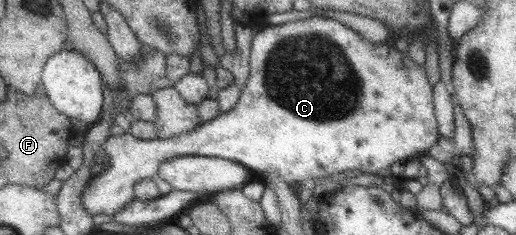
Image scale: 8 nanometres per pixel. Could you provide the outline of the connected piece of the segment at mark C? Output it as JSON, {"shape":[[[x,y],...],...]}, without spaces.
{"shape":[[[312,16],[277,25],[265,23],[252,36],[248,59],[249,74],[241,88],[241,93],[239,93],[239,100],[234,104],[233,108],[230,108],[227,112],[219,113],[215,118],[207,120],[207,122],[201,123],[201,125],[197,125],[191,131],[179,133],[179,135],[164,139],[155,137],[151,140],[139,140],[133,138],[128,132],[122,135],[107,137],[103,145],[101,145],[101,155],[110,157],[107,162],[109,167],[107,167],[107,170],[103,170],[87,181],[87,186],[83,187],[83,191],[81,191],[81,206],[83,206],[85,212],[89,212],[91,215],[107,214],[113,216],[113,213],[125,207],[125,204],[131,202],[131,199],[134,198],[132,188],[137,180],[143,180],[143,178],[153,179],[155,172],[157,172],[157,164],[159,162],[165,162],[169,158],[175,158],[175,156],[221,157],[242,164],[248,169],[261,174],[265,171],[277,173],[279,178],[288,183],[300,183],[302,180],[307,180],[307,178],[330,177],[335,172],[345,172],[345,170],[360,170],[362,173],[376,173],[378,170],[383,170],[383,168],[389,168],[397,160],[405,162],[407,160],[413,160],[417,156],[423,156],[423,154],[427,154],[429,147],[437,143],[440,134],[435,120],[431,85],[427,80],[423,67],[417,67],[408,57],[408,53],[401,54],[395,48],[390,37],[381,44],[370,43],[364,38],[362,39],[357,32],[343,25],[343,23],[326,16]]]}

